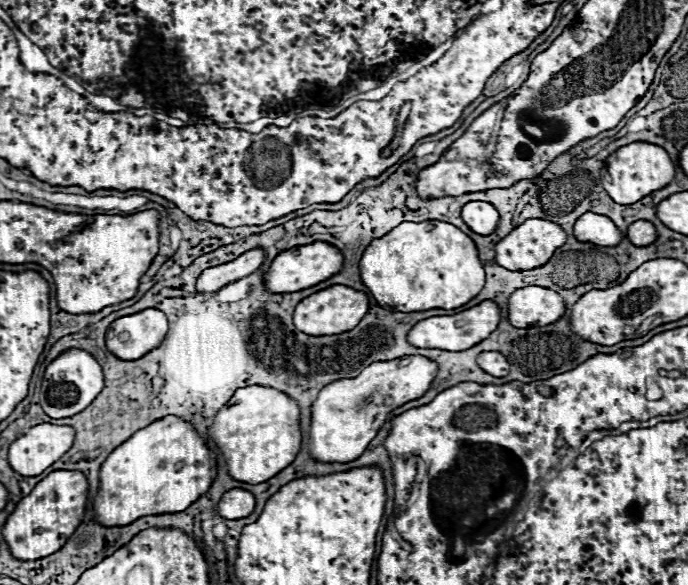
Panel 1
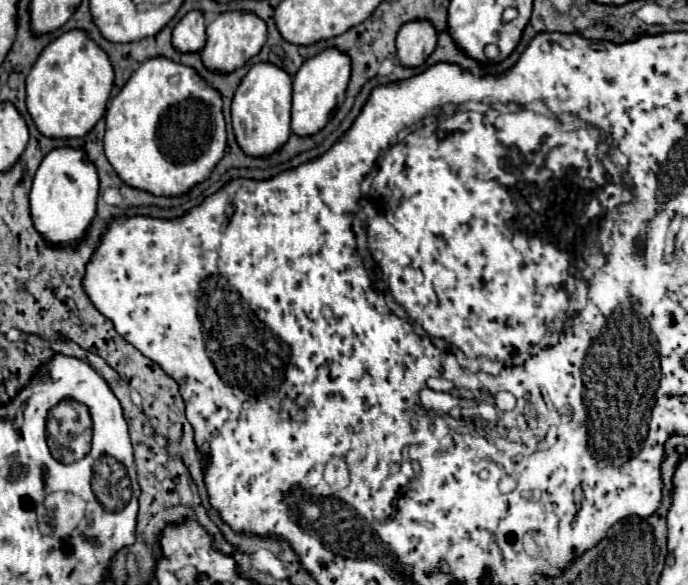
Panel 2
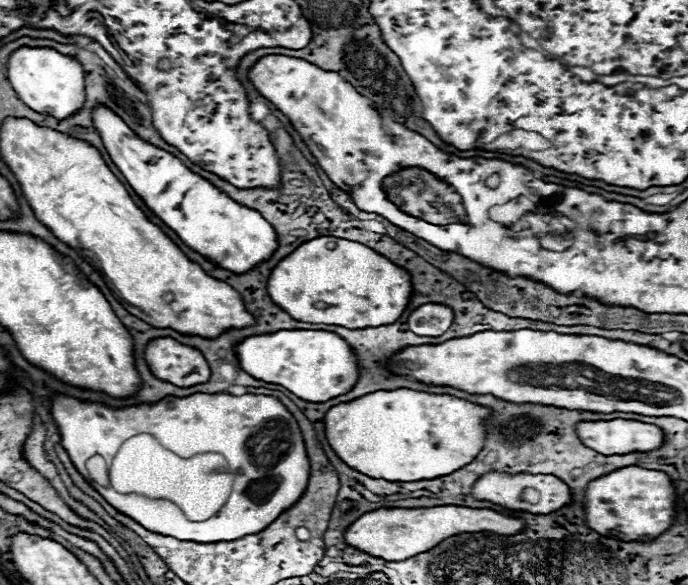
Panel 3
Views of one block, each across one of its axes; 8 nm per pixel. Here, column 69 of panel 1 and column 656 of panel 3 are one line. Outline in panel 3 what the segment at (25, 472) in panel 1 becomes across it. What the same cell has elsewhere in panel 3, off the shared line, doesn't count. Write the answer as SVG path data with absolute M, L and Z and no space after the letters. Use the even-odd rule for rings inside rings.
M622 418L580 422L576 432L588 448L594 448L604 456L626 452L652 452L666 444L662 428Z

